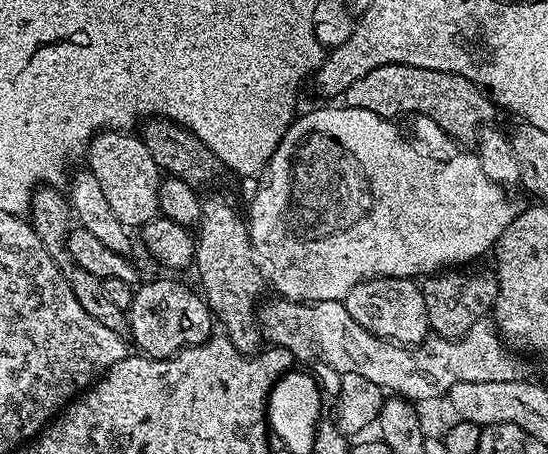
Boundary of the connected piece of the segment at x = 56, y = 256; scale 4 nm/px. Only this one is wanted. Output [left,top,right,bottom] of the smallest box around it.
[29,188,129,335]

